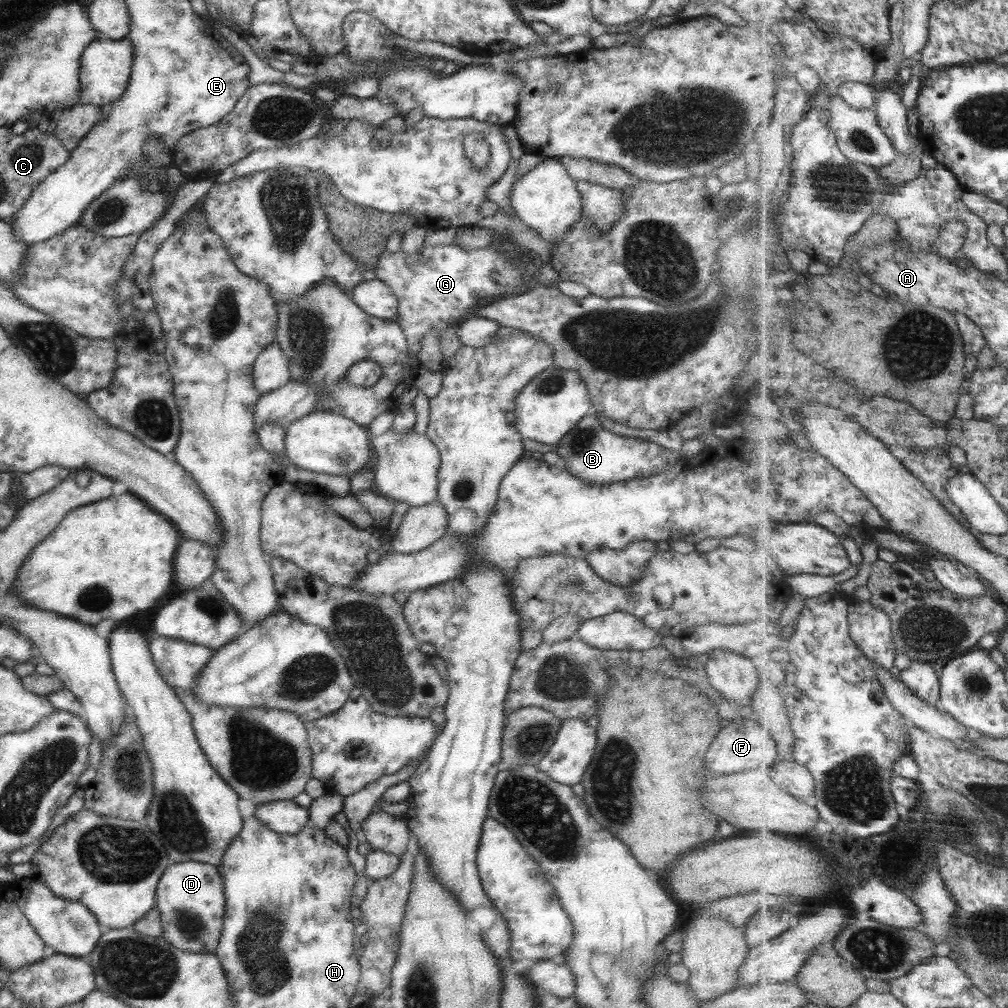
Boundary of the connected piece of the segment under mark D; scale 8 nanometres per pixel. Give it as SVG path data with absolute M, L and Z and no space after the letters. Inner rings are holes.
M185 861L165 868L154 890L154 908L160 915L160 936L165 942L185 952L213 954L224 915L221 879L216 866L201 861Z

